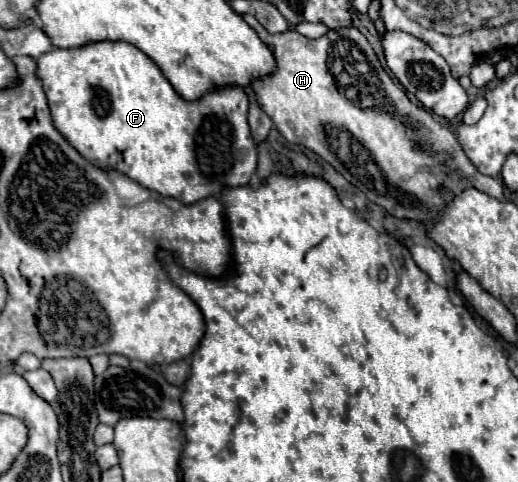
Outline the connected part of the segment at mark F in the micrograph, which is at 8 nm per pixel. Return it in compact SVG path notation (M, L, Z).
M112 40L88 42L80 48L54 48L36 60L36 78L42 82L44 92L48 96L54 126L60 130L60 134L64 134L64 138L68 138L68 142L72 142L72 146L76 146L76 150L80 150L80 154L84 154L84 158L92 158L92 162L100 162L100 166L120 170L122 174L126 174L134 182L142 184L148 190L162 194L162 196L172 196L184 204L192 204L192 202L198 202L202 198L216 194L216 190L220 190L220 186L224 186L224 182L228 182L228 186L244 186L244 182L250 182L252 174L256 172L256 142L252 138L252 132L250 132L250 126L246 120L250 98L242 86L214 88L214 90L206 92L202 98L188 102L174 88L170 88L170 82L164 78L160 68L144 52L140 52L136 46L122 42L122 40L118 40L118 42L112 42Z

